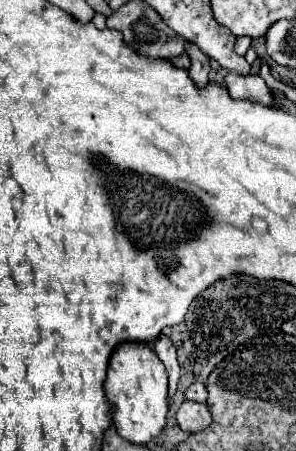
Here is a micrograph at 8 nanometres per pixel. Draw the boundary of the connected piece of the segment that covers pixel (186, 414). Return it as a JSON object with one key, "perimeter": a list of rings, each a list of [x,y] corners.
{"perimeter":[[[194,400],[182,402],[180,410],[176,412],[176,420],[178,420],[180,428],[190,432],[190,434],[204,430],[204,426],[210,426],[210,422],[212,422],[206,404],[200,404],[200,402],[194,402]]]}

